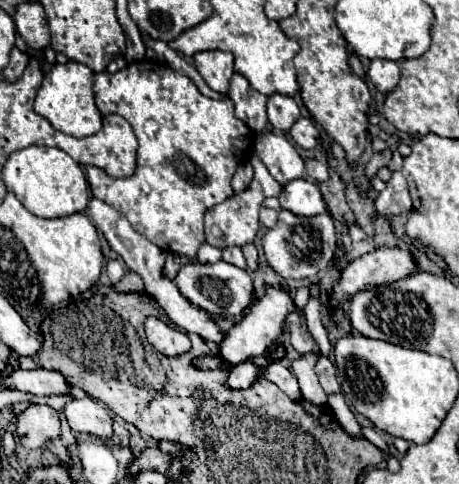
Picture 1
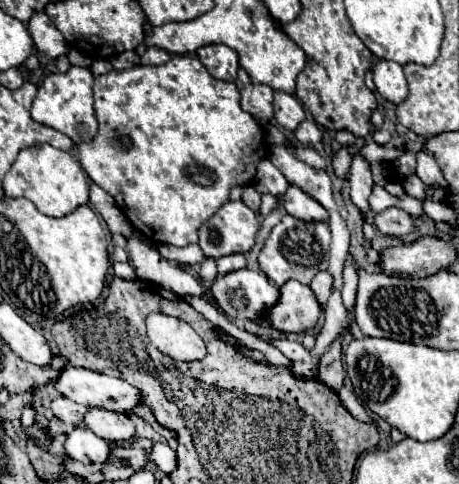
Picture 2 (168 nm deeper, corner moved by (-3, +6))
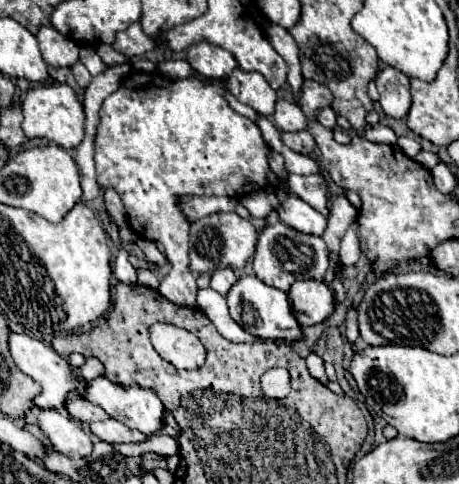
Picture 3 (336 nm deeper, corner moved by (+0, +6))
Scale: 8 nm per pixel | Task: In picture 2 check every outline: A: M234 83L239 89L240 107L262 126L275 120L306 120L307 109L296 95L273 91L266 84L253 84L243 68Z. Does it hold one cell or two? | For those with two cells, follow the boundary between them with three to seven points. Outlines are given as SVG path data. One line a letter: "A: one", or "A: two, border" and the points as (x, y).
A: two, border (274, 91), (272, 101), (273, 121)

